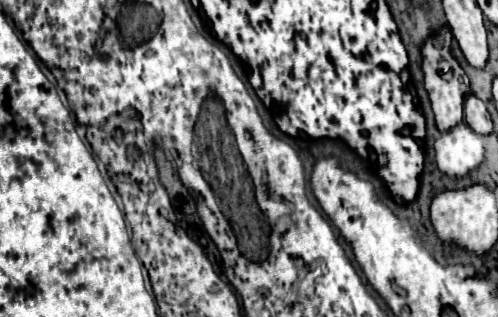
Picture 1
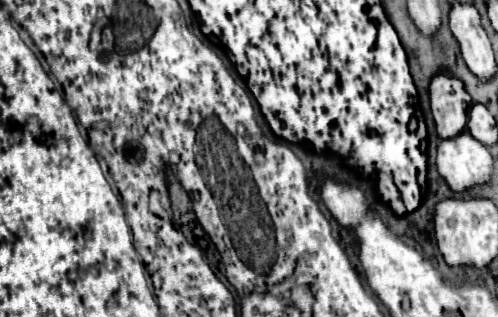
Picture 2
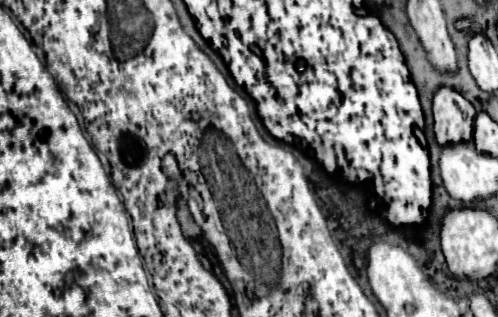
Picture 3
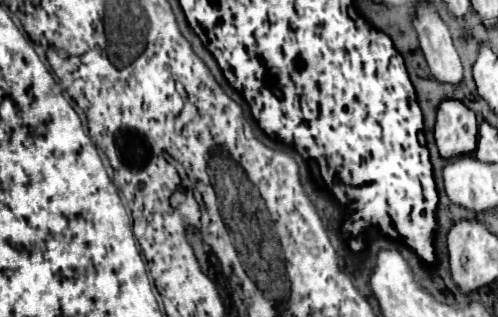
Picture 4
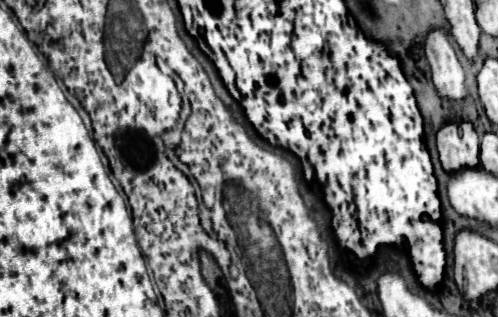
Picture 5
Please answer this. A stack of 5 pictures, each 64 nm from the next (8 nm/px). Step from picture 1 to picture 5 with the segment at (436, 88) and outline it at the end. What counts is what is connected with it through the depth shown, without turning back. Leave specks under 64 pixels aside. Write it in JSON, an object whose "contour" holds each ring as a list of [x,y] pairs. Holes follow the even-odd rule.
{"contour":[[[470,122],[446,124],[438,130],[438,154],[444,172],[452,174],[462,168],[480,166],[480,140]]]}

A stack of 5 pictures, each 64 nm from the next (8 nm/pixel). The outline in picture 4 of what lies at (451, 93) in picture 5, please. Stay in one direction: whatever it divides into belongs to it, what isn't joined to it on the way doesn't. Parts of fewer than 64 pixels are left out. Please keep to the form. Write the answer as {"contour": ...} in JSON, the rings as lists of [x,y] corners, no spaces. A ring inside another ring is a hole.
{"contour":[[[420,2],[414,18],[414,28],[420,38],[420,48],[432,70],[434,80],[450,86],[462,82],[462,62],[452,44],[446,24],[440,20],[436,8],[428,2]]]}

